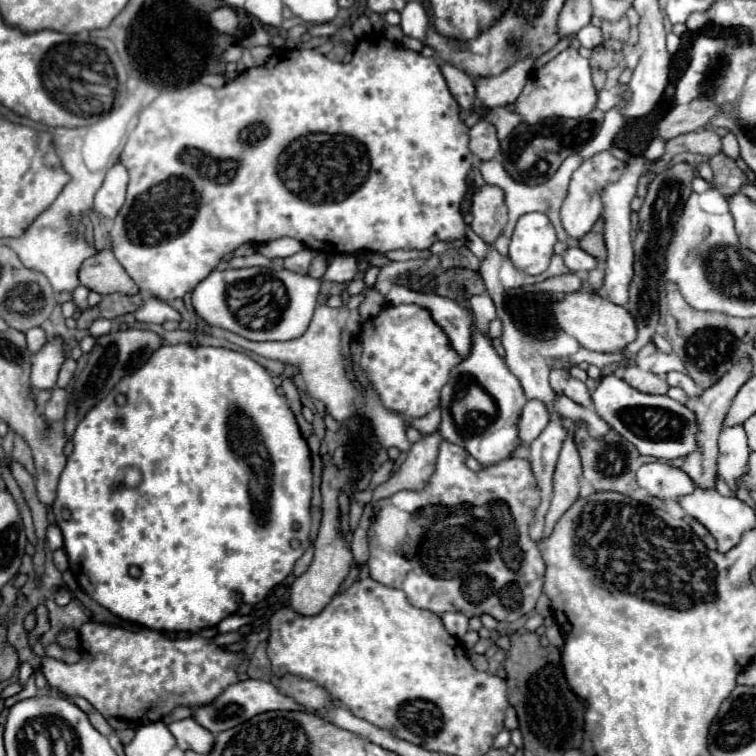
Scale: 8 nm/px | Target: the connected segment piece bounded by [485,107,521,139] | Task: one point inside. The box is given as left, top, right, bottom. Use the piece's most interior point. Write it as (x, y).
(505, 121)

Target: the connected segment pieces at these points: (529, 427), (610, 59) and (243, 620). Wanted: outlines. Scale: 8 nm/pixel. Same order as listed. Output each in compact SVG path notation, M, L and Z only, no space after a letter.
M529 399L527 405L523 407L521 419L519 419L519 439L523 447L529 447L531 441L547 427L549 423L549 411L543 401L539 399Z
M595 47L593 49L593 53L591 53L591 57L589 57L589 61L591 61L591 67L601 67L601 69L611 69L615 63L617 63L617 59L619 59L619 53L615 53L615 51L605 51L605 49L601 49L601 47Z
M238 614L230 615L223 619L217 626L219 634L236 631L245 624L250 624L250 615L241 616Z

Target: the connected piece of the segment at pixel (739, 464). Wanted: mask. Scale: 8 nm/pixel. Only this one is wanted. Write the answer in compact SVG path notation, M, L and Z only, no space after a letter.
M721 425L719 433L719 477L727 481L729 487L739 487L743 473L747 471L747 457L751 449L747 445L745 429L739 427L725 427Z

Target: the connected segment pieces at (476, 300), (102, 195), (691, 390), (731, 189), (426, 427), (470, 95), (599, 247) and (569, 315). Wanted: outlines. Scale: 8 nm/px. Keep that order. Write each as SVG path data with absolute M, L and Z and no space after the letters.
M475 295L469 299L469 307L473 311L475 323L479 323L479 331L483 331L483 335L489 337L489 323L497 317L495 313L495 303L489 295Z
M115 163L111 171L107 171L103 185L95 193L93 209L103 217L103 219L115 219L119 209L125 203L125 191L127 191L127 181L129 173L121 163Z
M669 373L667 375L667 383L673 385L673 387L681 387L687 393L689 399L697 399L699 397L699 389L697 389L695 381L685 373Z
M723 153L709 157L709 167L713 169L713 179L709 181L709 185L715 187L725 199L729 199L731 195L739 193L739 189L741 189L743 185L753 183L753 181L749 181L747 175L737 167L737 163L735 163L731 157L723 155Z
M437 407L437 409L433 409L431 413L427 413L425 417L413 419L413 421L411 421L411 427L415 427L415 429L421 431L421 433L433 433L433 431L439 429L439 419L441 419L441 415L439 415L439 407Z
M443 63L441 65L441 73L449 85L449 91L451 95L455 97L455 101L459 103L461 109L465 111L473 111L473 105L475 105L475 81L461 69L449 65L449 63Z
M599 219L593 229L579 241L579 247L583 251L587 251L589 255L593 255L599 263L605 261L605 255L607 255L607 249L605 249L605 241L603 241L603 221Z
M589 291L565 293L555 299L555 303L551 305L551 313L559 331L571 335L581 343L581 347L591 351L601 351L601 353L623 351L625 345L629 345L637 335L637 325L629 315L629 311L597 293Z

